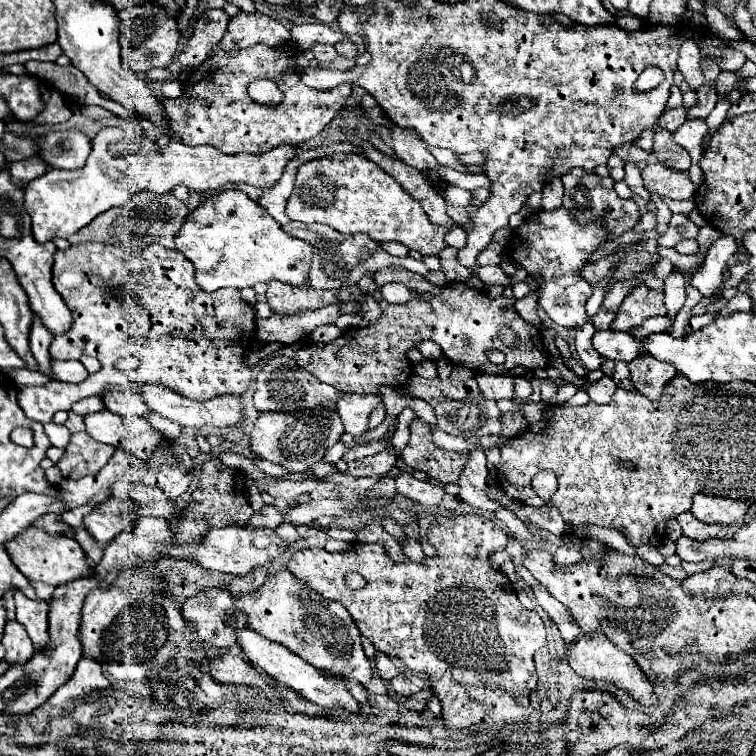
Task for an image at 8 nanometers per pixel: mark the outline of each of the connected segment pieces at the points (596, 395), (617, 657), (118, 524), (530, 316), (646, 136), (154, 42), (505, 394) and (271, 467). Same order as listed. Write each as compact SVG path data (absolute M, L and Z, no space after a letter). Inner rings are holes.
M607 375L601 377L597 383L591 383L591 385L585 387L589 399L591 399L591 401L597 401L597 403L609 403L611 397L613 397L613 393L615 393L615 389L617 389L617 387L615 387L613 379L607 377Z
M585 633L585 635L581 635L581 641L569 645L569 657L567 659L569 659L571 669L577 675L587 677L587 679L597 679L597 681L613 683L617 689L623 689L627 695L631 695L643 707L659 703L657 695L653 693L651 683L647 681L647 677L639 669L639 665L633 661L633 657L623 653L621 649L617 649L613 643L609 643L605 637L601 637L597 633Z
M109 499L85 517L85 527L99 543L109 545L115 535L133 529L129 513L135 513L135 509L137 505L125 499Z
M535 295L515 301L513 309L515 309L515 311L517 311L517 313L519 313L519 315L521 315L521 317L527 321L527 323L531 323L531 325L539 327L541 319L539 319L537 314L537 297L535 297Z
M655 125L653 127L649 127L649 129L645 129L643 133L641 133L641 137L637 139L637 145L641 147L641 149L645 149L645 151L653 151L653 133L655 133Z
M141 5L119 13L119 27L121 27L121 49L123 49L123 61L129 69L147 73L155 67L169 67L177 43L179 43L179 29L177 29L177 17L169 17L159 5Z
M479 373L476 380L485 397L493 399L515 399L513 389L515 389L514 377L511 375L490 375Z
M253 459L253 463L270 476L281 476L291 473L287 469L283 469L283 467L279 467L279 465L275 465L267 460Z

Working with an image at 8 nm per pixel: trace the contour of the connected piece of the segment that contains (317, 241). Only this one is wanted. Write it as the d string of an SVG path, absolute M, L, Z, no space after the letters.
M289 221L287 225L283 225L283 229L285 233L303 239L315 247L315 259L311 261L311 277L309 277L309 285L315 289L341 289L349 279L353 267L359 261L367 259L377 249L377 243L373 239L365 235L345 237L335 229L329 229L329 225L301 225L297 221Z

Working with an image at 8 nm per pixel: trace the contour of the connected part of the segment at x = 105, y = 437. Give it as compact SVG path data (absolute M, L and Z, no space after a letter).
M111 411L85 417L87 433L107 445L127 449L131 455L147 461L165 443L163 435L151 427L145 417L121 417Z

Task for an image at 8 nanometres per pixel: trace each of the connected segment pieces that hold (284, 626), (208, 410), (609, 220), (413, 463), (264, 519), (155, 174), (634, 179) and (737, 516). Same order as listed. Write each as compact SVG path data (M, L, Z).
M289 571L269 577L259 591L237 597L235 605L247 613L251 629L265 639L287 647L313 667L325 669L333 675L343 675L345 679L357 681L365 687L371 683L373 669L363 653L361 633L357 633L357 627L345 613L343 605L317 597L317 593L301 585L301 581L297 581L297 577L293 577Z
M141 385L141 389L143 389L141 395L151 411L159 413L161 417L173 423L179 423L181 427L199 429L203 425L209 425L209 427L223 429L223 427L235 427L243 421L243 401L239 395L221 395L209 401L193 401L193 399L181 397L179 393L173 393L171 389L163 389L161 385Z
M571 169L563 179L565 195L563 195L563 207L571 213L575 221L581 225L589 225L597 219L603 221L607 239L605 241L617 241L625 231L633 229L639 223L639 207L633 199L621 199L613 189L611 177L599 177L597 173L585 173L583 169Z
M419 417L411 421L409 435L409 443L401 453L401 459L409 469L435 477L441 483L459 481L459 475L469 461L469 453L451 453L437 447L431 439L431 427Z
M265 505L259 513L255 513L255 517L249 519L249 523L245 527L267 527L267 529L275 529L279 523L283 521L281 513L273 507L273 505Z
M103 127L93 139L93 151L83 169L63 171L51 169L25 189L25 209L31 215L31 231L37 243L47 243L55 237L69 239L73 233L89 225L97 215L111 207L125 205L135 191L153 189L155 193L167 193L175 185L185 185L193 191L217 191L225 183L247 183L261 189L271 189L285 171L287 161L297 153L299 145L283 143L263 155L235 153L225 155L209 145L189 147L179 141L171 141L165 151L147 138L136 139L133 133L125 133L121 127Z
M627 163L625 165L625 183L631 187L631 191L635 191L639 197L643 197L645 201L651 201L651 195L645 193L645 189L641 187L641 171L637 169L635 163Z
M697 493L697 497L693 497L693 505L689 511L703 523L735 525L743 521L747 507L749 503L729 501L725 497L705 497L703 493Z

